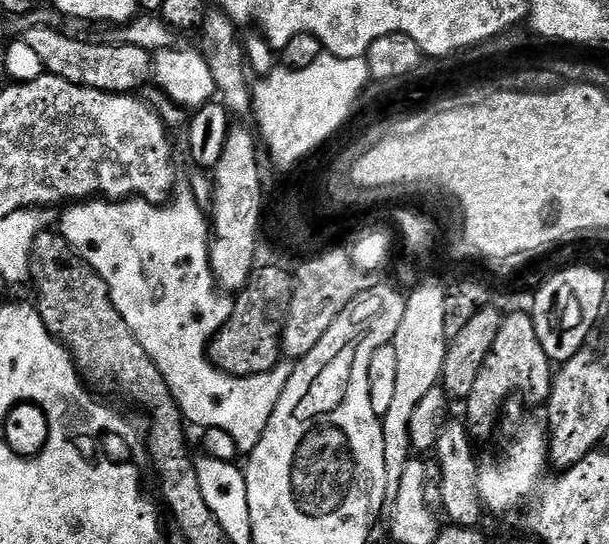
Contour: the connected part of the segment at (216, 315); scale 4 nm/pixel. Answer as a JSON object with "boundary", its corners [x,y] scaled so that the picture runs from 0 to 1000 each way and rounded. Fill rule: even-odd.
{"boundary":[[[296,336],[284,355],[284,366],[266,379],[248,375],[241,368],[230,368],[227,364],[210,364],[194,371],[184,371],[174,364],[144,364],[135,371],[123,371],[115,379],[105,381],[102,390],[103,399],[99,404],[95,399],[94,404],[94,425],[97,432],[107,436],[113,445],[113,452],[120,452],[125,467],[172,518],[172,526],[179,533],[179,548],[186,548],[186,563],[192,563],[192,577],[199,577],[199,585],[205,585],[212,607],[218,607],[218,614],[228,623],[232,636],[238,636],[238,651],[245,651],[245,658],[251,658],[258,680],[269,691],[271,702],[276,704],[278,717],[282,721],[291,746],[300,757],[305,778],[314,783],[322,779],[328,790],[338,790],[342,787],[366,790],[376,798],[378,805],[383,805],[383,813],[388,814],[394,833],[412,833],[422,820],[422,813],[429,813],[429,798],[435,798],[435,783],[442,783],[442,768],[448,768],[448,754],[455,754],[455,739],[461,732],[461,724],[478,693],[479,671],[471,665],[460,665],[453,676],[442,680],[435,688],[422,688],[420,691],[379,691],[374,684],[366,684],[356,671],[346,667],[346,656],[343,653],[346,625],[376,592],[383,551],[378,542],[368,540],[363,535],[360,524],[353,518],[351,504],[346,500],[346,436],[350,432],[350,419],[343,410],[342,392],[340,397],[333,392],[338,390],[335,377],[327,375],[320,358],[314,355],[312,336]]]}

